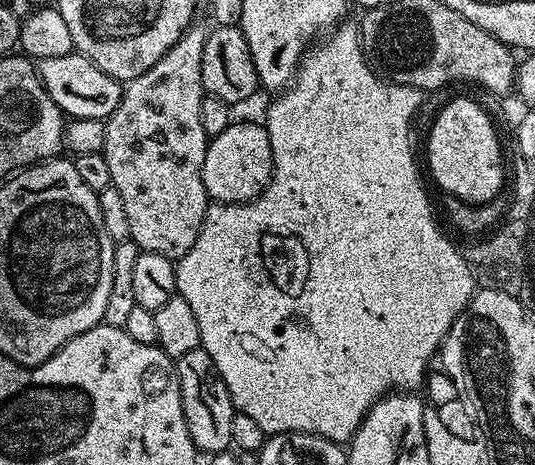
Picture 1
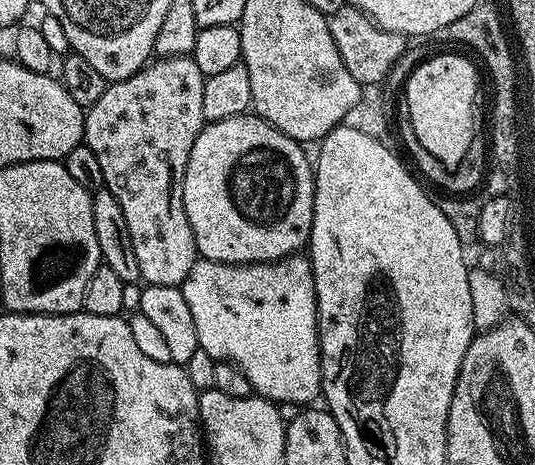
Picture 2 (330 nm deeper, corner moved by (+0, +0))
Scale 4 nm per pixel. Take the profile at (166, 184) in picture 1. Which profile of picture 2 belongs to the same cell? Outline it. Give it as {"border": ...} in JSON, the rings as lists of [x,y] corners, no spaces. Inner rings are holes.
{"border":[[[191,55],[156,58],[130,78],[109,83],[102,98],[84,113],[83,143],[94,150],[102,166],[104,187],[118,198],[118,206],[122,206],[126,227],[130,229],[130,242],[134,242],[134,258],[138,258],[140,280],[144,284],[183,285],[198,259],[194,234],[182,202],[182,186],[190,150],[206,123],[202,114],[204,77]]]}

